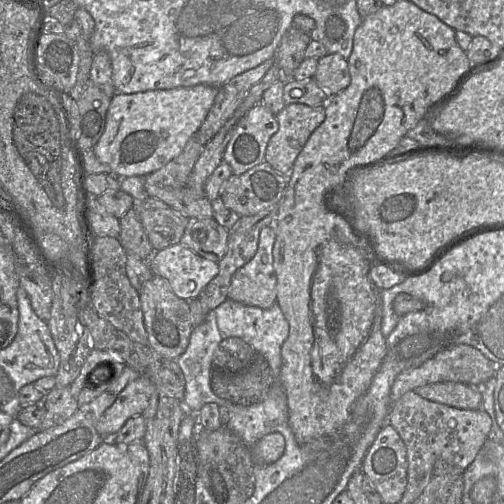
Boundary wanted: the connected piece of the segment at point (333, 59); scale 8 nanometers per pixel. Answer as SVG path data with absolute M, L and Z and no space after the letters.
M337 53L327 54L319 58L313 78L328 95L341 92L351 82L348 60Z

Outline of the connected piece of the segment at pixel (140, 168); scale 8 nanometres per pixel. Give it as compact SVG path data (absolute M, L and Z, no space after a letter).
M206 84L172 89L148 90L122 94L115 93L107 110L105 128L94 146L100 162L108 165L117 177L146 176L175 159L191 136L197 133L212 107L218 88Z

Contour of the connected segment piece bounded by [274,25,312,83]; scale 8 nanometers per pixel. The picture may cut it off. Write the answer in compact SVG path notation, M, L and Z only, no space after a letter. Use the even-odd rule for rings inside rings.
M292 27L284 34L276 49L274 63L280 69L280 79L283 83L293 80L293 74L304 59L304 52L312 37L298 28Z

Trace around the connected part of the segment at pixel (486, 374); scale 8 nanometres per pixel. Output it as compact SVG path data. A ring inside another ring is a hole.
M460 344L440 351L421 366L406 370L400 373L392 387L390 398L392 405L397 402L406 392L416 388L437 382L462 382L471 386L478 386L496 376L499 366L494 361L488 359L477 348Z

